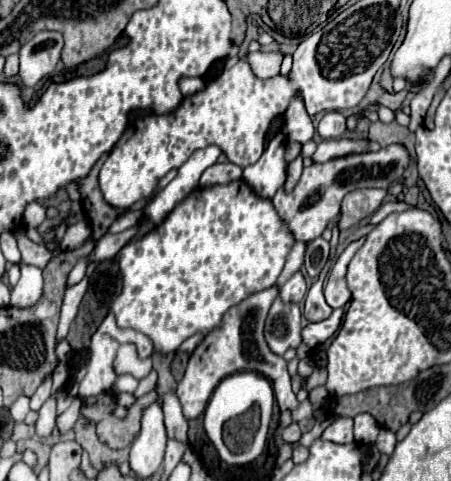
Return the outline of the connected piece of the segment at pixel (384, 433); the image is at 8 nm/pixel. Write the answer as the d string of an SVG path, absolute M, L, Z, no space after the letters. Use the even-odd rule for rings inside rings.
M382 429L380 435L378 435L378 441L376 441L378 451L384 453L384 455L390 455L394 451L394 445L396 445L396 435L388 429Z

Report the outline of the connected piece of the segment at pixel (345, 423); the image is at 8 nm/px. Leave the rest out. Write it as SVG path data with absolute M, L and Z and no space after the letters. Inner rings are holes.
M338 417L332 421L330 427L326 427L326 431L322 433L324 441L332 441L332 443L354 443L354 435L352 435L352 419L350 417Z

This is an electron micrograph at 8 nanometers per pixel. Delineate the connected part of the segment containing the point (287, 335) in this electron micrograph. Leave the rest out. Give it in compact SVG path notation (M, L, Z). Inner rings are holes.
M276 299L270 307L264 327L264 337L268 347L276 355L284 355L286 349L298 347L302 343L300 331L302 331L300 307L296 303L284 305L280 299Z

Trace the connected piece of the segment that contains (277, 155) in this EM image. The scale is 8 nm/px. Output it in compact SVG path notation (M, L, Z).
M278 133L266 147L260 161L248 165L244 169L242 179L264 199L272 199L272 195L286 181L286 159L284 159L284 135Z

